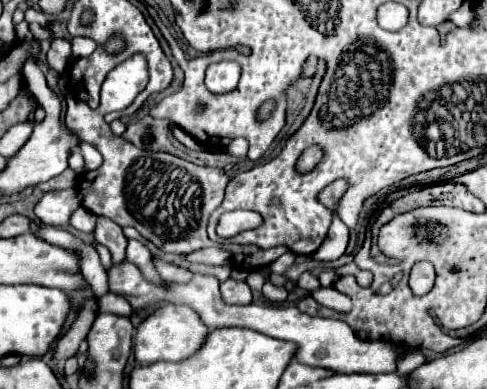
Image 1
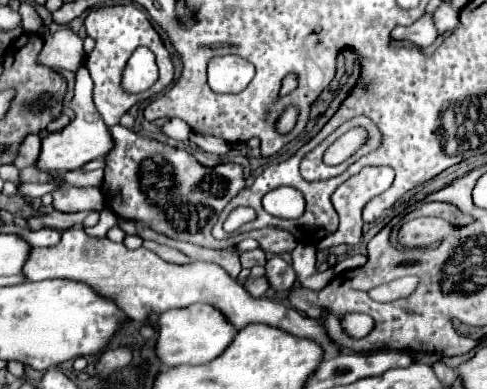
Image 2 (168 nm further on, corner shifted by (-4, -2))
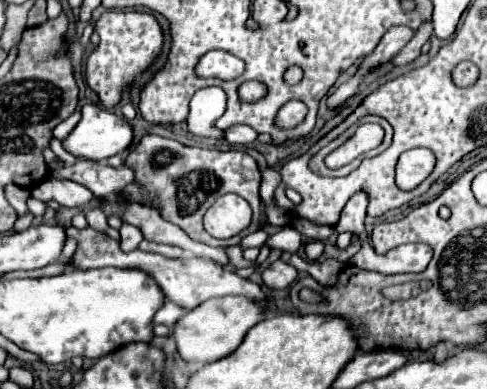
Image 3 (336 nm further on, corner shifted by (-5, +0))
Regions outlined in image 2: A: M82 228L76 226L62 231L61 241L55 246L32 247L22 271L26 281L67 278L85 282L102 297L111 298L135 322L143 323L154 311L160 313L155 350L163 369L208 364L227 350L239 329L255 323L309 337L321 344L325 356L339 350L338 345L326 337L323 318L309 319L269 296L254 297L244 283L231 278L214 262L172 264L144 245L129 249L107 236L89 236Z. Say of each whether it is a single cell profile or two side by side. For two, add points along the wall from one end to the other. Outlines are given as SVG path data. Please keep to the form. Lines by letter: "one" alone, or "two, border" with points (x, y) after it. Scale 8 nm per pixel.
A: two, border (160, 313), (166, 309), (186, 307), (193, 303), (201, 302), (216, 307), (238, 329)

